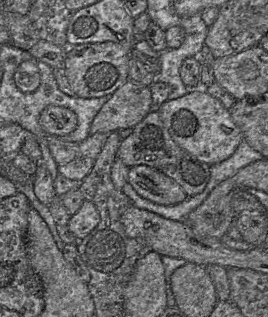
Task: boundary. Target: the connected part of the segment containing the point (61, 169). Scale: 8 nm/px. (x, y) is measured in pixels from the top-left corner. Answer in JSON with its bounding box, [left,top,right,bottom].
[58,132,109,182]

